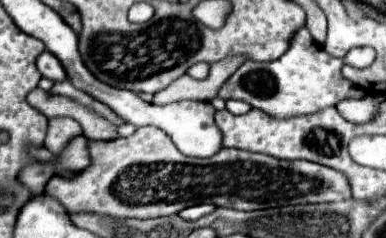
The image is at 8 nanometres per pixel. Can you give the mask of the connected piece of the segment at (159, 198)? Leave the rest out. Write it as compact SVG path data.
M142 127L130 137L114 139L114 141L88 141L90 165L76 173L72 179L54 175L48 185L46 193L56 195L70 213L96 213L96 215L110 215L110 217L124 217L124 219L156 219L174 215L186 207L198 203L212 203L216 207L228 209L266 209L266 207L282 207L282 205L300 205L300 203L328 203L328 201L342 201L350 199L350 187L342 173L322 167L312 161L282 161L262 153L250 153L240 149L220 149L210 159L196 159L182 155L170 137L164 131L154 127Z

